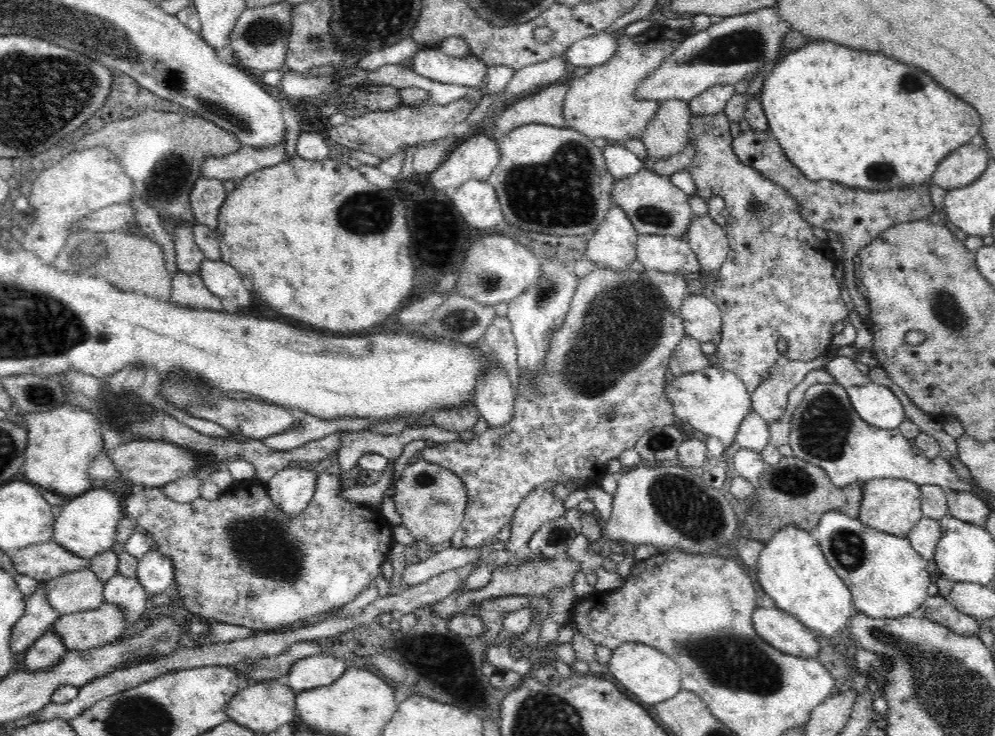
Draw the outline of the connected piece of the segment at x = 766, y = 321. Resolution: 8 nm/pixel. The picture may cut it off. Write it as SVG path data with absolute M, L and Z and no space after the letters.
M723 112L712 116L691 114L688 141L694 141L696 157L688 171L696 183L697 194L706 202L712 196L722 196L725 202L721 214L729 228L727 239L730 250L712 284L712 300L721 310L723 322L721 342L714 354L719 367L736 374L748 392L752 393L769 376L778 358L782 357L782 352L778 351L780 338L787 340L785 357L788 361L811 362L830 350L832 326L840 320L846 321L848 310L840 295L840 285L834 277L837 260L828 244L814 235L814 225L802 217L800 205L788 191L758 173L752 166L740 162L732 146L730 123Z

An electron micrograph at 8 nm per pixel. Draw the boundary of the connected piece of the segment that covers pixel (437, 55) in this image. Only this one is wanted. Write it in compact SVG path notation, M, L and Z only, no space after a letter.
M421 48L413 58L411 70L442 84L479 89L485 81L488 66L471 53L465 59L460 59L446 55L439 48Z

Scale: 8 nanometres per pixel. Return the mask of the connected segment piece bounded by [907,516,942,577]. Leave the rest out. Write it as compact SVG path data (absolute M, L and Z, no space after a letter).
M922 517L908 534L908 540L917 553L920 553L926 561L930 562L930 570L941 577L940 571L936 572L936 563L934 564L934 554L936 546L942 534L942 525L940 521L934 518Z

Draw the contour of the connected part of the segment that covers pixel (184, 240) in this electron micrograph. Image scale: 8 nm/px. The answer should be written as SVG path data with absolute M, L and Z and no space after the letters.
M174 222L175 230L175 252L177 268L185 273L196 273L204 262L204 253L200 251L196 241L194 241L194 223Z

